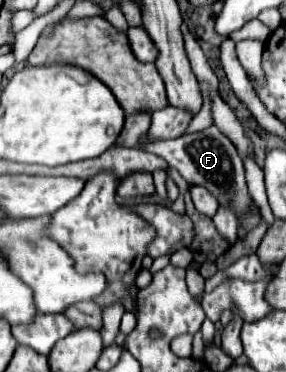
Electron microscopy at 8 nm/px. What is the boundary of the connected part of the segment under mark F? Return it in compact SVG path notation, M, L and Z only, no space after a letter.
M207 127L205 131L199 131L199 133L193 133L193 135L181 135L177 139L147 143L147 145L143 145L143 149L153 151L155 155L163 157L173 169L179 171L179 175L189 185L205 187L219 201L221 207L229 205L233 209L233 213L237 215L239 227L243 227L245 233L249 233L251 229L255 229L261 223L261 219L263 219L261 213L251 213L249 211L251 205L253 205L253 199L247 191L243 159L235 151L233 143L225 135L221 135L215 127Z

